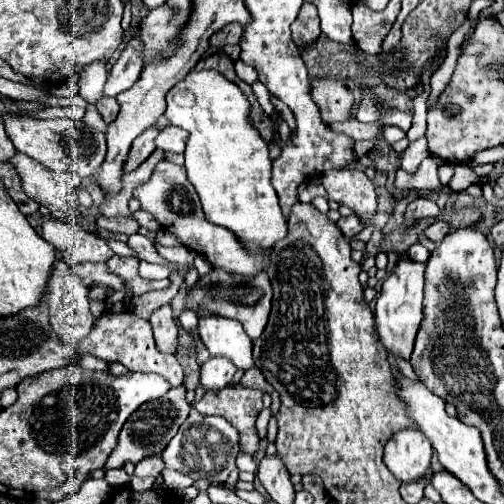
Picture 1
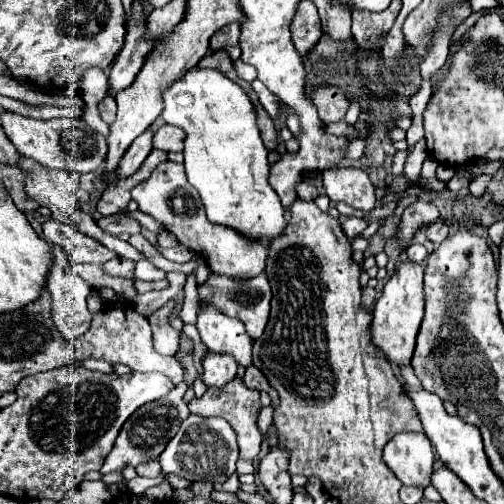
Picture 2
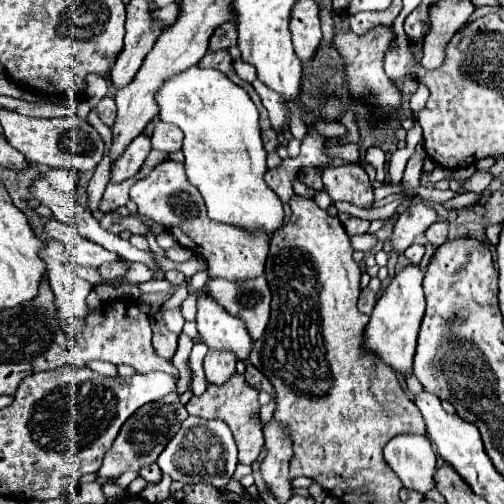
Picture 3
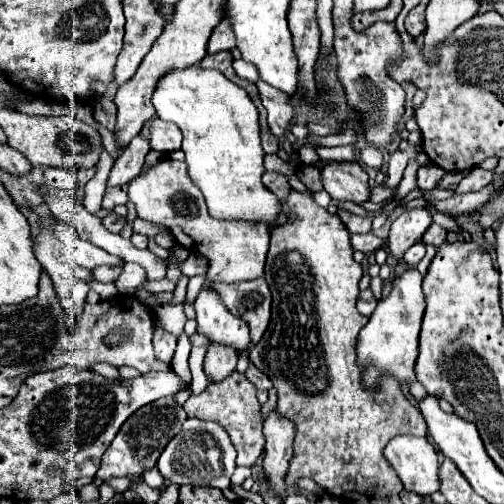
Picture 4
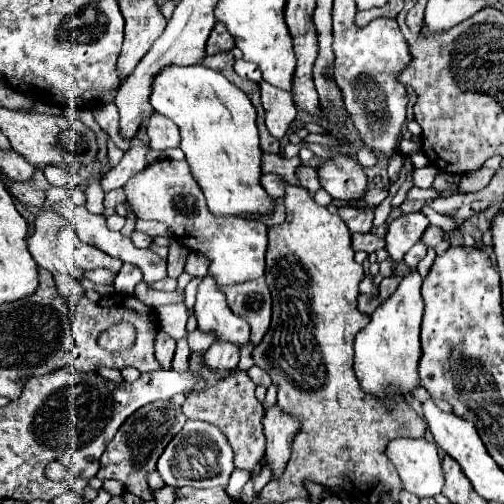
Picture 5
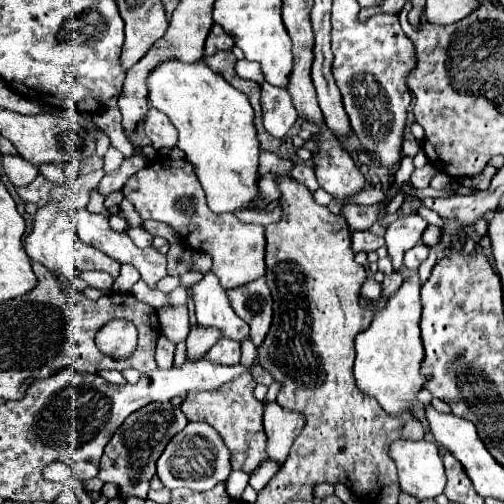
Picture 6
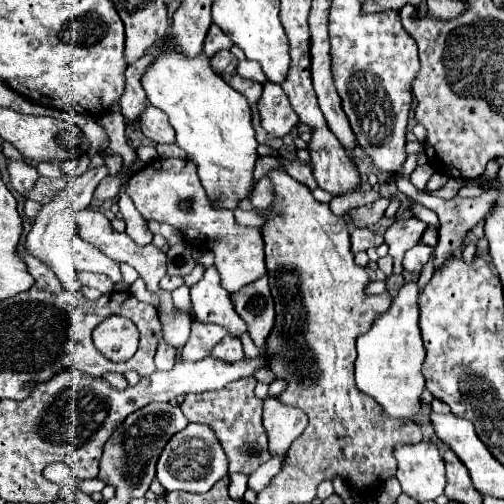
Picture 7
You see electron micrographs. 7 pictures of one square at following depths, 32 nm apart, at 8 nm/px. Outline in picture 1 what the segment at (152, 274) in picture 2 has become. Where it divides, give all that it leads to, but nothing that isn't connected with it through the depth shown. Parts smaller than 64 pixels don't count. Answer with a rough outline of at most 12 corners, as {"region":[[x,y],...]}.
{"region":[[140,262],[140,276],[148,280],[168,278],[176,266]]}

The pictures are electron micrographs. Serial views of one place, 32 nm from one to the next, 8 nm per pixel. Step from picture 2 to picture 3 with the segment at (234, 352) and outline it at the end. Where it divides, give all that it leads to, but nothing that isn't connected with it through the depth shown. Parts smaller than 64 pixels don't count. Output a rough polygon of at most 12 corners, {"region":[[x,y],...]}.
{"region":[[198,296],[200,338],[248,362],[252,338],[240,318]]}

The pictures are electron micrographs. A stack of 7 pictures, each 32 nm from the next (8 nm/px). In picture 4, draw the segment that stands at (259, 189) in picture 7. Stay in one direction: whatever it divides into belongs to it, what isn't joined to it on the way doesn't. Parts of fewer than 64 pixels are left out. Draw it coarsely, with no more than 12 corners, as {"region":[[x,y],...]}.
{"region":[[266,172],[262,182],[282,202],[288,198],[290,184],[282,172]]}

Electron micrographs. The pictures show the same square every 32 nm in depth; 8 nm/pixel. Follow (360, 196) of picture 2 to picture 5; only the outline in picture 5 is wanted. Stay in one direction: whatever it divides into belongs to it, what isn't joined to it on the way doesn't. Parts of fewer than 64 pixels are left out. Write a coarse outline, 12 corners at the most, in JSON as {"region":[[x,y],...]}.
{"region":[[346,156],[318,168],[334,200],[360,200],[368,188],[364,168]]}

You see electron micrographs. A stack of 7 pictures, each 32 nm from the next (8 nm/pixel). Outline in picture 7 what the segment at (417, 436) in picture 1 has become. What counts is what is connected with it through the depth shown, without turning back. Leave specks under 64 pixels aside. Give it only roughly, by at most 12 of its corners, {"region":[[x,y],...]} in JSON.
{"region":[[434,442],[396,444],[396,478],[418,502],[444,494]]}

